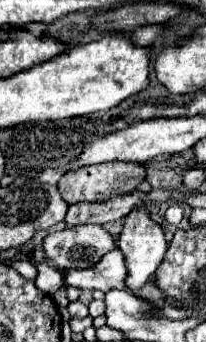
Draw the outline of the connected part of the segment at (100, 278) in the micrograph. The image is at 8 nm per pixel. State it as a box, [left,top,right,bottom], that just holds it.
[65,249,127,293]

